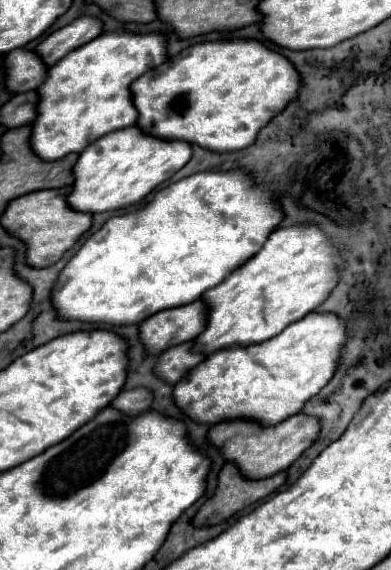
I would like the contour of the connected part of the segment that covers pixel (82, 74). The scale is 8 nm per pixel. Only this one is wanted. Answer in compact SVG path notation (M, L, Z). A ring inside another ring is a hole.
M115 30L105 32L91 40L91 44L83 44L83 48L77 48L75 52L69 52L59 64L55 64L49 70L49 76L43 86L39 86L39 116L33 122L33 136L31 146L35 154L43 160L59 160L71 152L81 152L85 146L89 146L99 136L127 128L137 124L137 108L133 104L131 94L131 82L141 76L141 64L143 68L155 68L167 60L167 36L161 32L147 32L137 34L131 30Z

